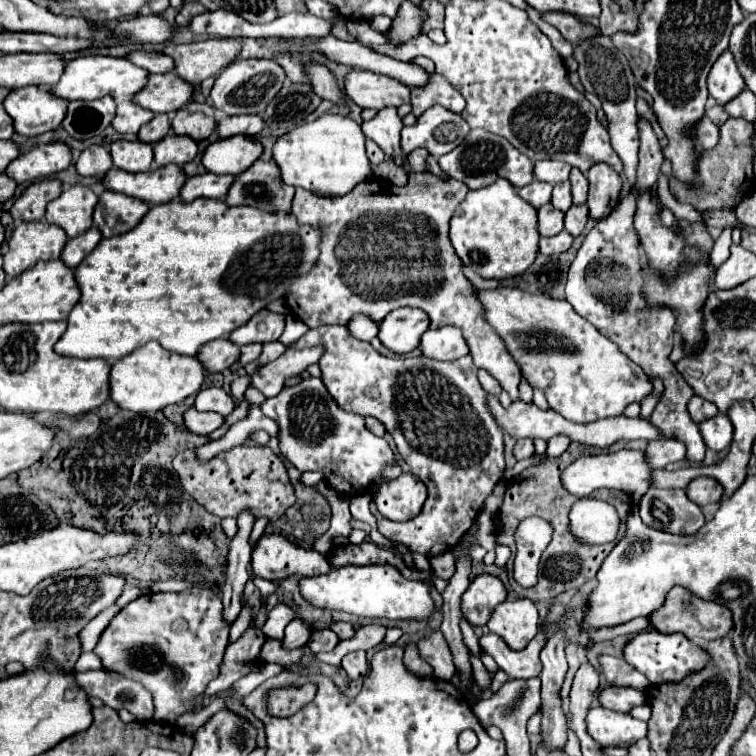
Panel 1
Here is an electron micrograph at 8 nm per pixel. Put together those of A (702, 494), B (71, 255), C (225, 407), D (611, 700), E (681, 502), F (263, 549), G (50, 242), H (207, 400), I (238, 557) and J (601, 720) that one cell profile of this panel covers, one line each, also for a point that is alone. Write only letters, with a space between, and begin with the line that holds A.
A
B
C H
D
E
F
G
I
J

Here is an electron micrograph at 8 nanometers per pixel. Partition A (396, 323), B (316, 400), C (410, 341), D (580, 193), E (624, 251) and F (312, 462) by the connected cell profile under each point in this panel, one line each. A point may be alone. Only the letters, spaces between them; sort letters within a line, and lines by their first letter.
A C
B F
D
E

